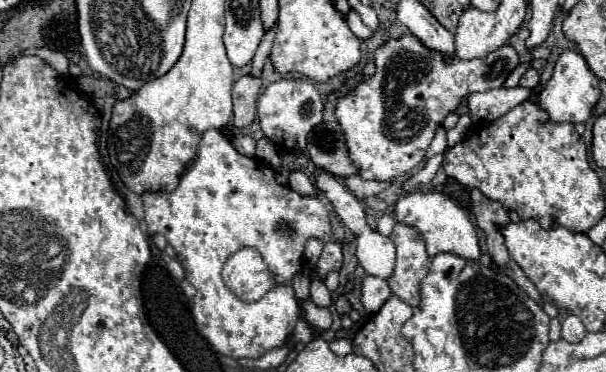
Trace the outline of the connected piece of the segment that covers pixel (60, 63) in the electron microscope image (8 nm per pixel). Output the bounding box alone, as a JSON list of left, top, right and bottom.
[36,48,68,76]

